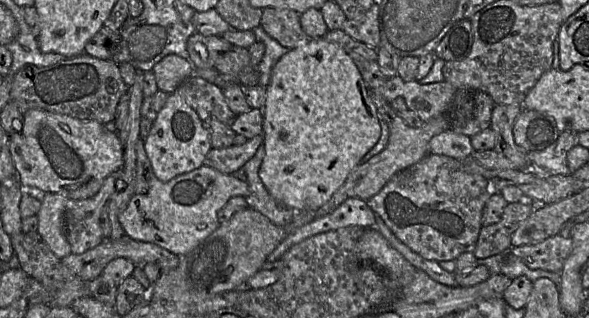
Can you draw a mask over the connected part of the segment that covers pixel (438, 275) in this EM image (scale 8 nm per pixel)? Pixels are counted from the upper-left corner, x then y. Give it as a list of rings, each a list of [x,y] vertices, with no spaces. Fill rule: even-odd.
[[[375,213],[376,228],[387,239],[389,244],[400,252],[415,268],[424,271],[431,279],[447,285],[456,286],[455,273],[443,269],[436,260],[425,259],[402,243]]]

